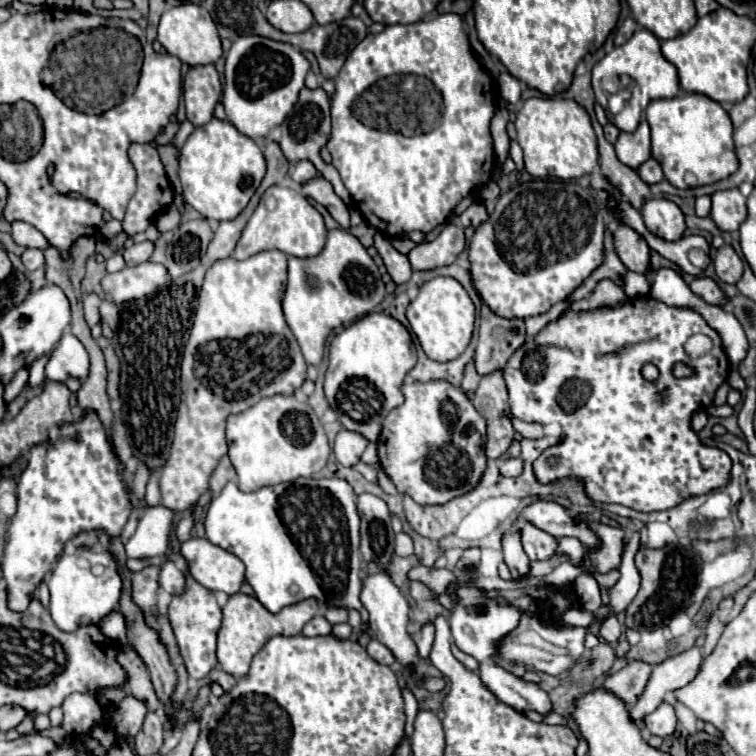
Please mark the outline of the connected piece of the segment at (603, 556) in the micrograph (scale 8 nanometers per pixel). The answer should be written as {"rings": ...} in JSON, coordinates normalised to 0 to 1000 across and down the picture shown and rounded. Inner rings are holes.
{"rings":[[[780,688],[778,690],[783,696],[783,701],[794,709],[796,714],[796,725],[791,730],[778,728],[786,749],[791,757],[807,757],[812,751],[820,751],[823,743],[823,730],[825,730],[825,712],[828,704],[825,698],[810,698],[810,696],[799,696],[794,690]]]}

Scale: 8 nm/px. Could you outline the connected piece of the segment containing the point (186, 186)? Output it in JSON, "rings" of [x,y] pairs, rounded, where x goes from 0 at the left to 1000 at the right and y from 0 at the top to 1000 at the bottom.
{"rings":[[[280,156],[270,167],[257,169],[257,175],[249,180],[246,190],[238,198],[238,238],[243,251],[243,265],[262,278],[275,291],[310,291],[331,267],[333,257],[344,246],[352,228],[352,209],[347,198],[339,193],[336,185],[317,177],[304,161]]]}

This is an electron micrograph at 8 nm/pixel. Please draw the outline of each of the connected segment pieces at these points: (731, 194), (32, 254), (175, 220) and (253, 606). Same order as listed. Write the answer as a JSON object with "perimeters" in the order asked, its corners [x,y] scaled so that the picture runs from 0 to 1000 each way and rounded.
{"perimeters":[[[[976,249],[952,251],[942,257],[942,291],[955,307],[976,304],[981,291],[987,288],[987,262],[979,257]]],[[[34,328],[29,336],[29,347],[40,360],[50,357],[53,352],[58,352],[58,336],[50,328]]],[[[230,270],[222,272],[222,275],[206,288],[206,302],[209,302],[212,307],[230,304],[235,296],[238,296],[238,280],[235,280],[235,275],[233,275]]],[[[307,786],[302,791],[302,796],[296,799],[294,804],[294,831],[288,836],[288,876],[291,881],[317,897],[317,894],[325,894],[328,892],[328,881],[333,876],[333,868],[360,844],[360,841],[392,841],[399,836],[402,825],[407,820],[413,820],[418,812],[421,812],[421,799],[418,794],[399,794],[397,799],[384,799],[381,804],[373,804],[370,810],[360,812],[354,810],[336,788],[328,788],[328,786]]]]}

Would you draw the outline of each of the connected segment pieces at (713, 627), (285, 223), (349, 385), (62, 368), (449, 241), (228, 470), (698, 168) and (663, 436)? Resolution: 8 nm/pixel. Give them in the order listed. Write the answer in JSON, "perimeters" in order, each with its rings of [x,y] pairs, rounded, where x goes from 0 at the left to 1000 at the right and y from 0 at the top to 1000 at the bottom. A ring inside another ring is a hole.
{"perimeters":[[[[942,815],[937,820],[937,828],[934,828],[934,852],[931,852],[931,865],[939,865],[942,857],[947,854],[952,839],[958,836],[958,823],[950,817],[950,815]]],[[[360,246],[349,254],[341,275],[336,278],[333,288],[328,291],[328,296],[312,323],[310,341],[325,344],[347,331],[373,331],[376,336],[394,339],[394,341],[418,339],[429,328],[431,310],[434,310],[434,304],[429,299],[426,283],[407,267],[405,259],[399,259],[394,251],[386,251],[386,249]]],[[[489,413],[442,444],[434,476],[429,519],[450,561],[497,585],[513,545],[534,532],[529,511],[550,481],[550,458],[542,439],[508,413]]],[[[85,439],[74,460],[66,466],[61,479],[61,497],[74,505],[85,505],[87,500],[114,500],[116,495],[116,468],[101,444]]],[[[590,296],[571,320],[550,323],[550,328],[540,333],[545,357],[571,357],[598,349],[603,339],[614,331],[614,323],[614,302],[608,302],[606,296]]],[[[296,603],[296,606],[291,608],[291,614],[286,616],[280,632],[278,632],[278,648],[280,648],[283,653],[288,653],[288,651],[299,643],[299,638],[304,638],[304,635],[312,635],[312,622],[307,619],[304,606]]],[[[905,122],[892,130],[862,132],[854,143],[854,159],[862,172],[862,206],[873,214],[878,233],[889,246],[934,246],[958,238],[976,225],[968,159],[942,130]]],[[[841,392],[828,397],[828,402],[796,405],[780,413],[749,410],[741,421],[725,426],[706,447],[698,447],[677,468],[664,492],[677,550],[693,558],[738,558],[746,569],[743,586],[722,594],[714,606],[706,608],[706,630],[714,640],[759,632],[772,640],[772,651],[778,651],[778,659],[786,664],[815,664],[847,677],[868,677],[892,672],[913,656],[937,653],[966,638],[968,610],[963,601],[952,593],[931,590],[913,563],[915,548],[929,534],[939,537],[944,532],[950,511],[963,503],[966,492],[966,479],[950,439],[942,437],[915,407],[881,405],[862,392]],[[921,439],[937,442],[944,450],[944,460],[934,471],[913,476],[905,466],[905,452]],[[854,479],[862,479],[873,489],[868,505],[857,505],[847,495],[847,487]],[[894,479],[907,481],[918,495],[910,500],[894,500],[889,495]],[[728,603],[735,606],[735,619],[728,619],[724,611]]]]}

